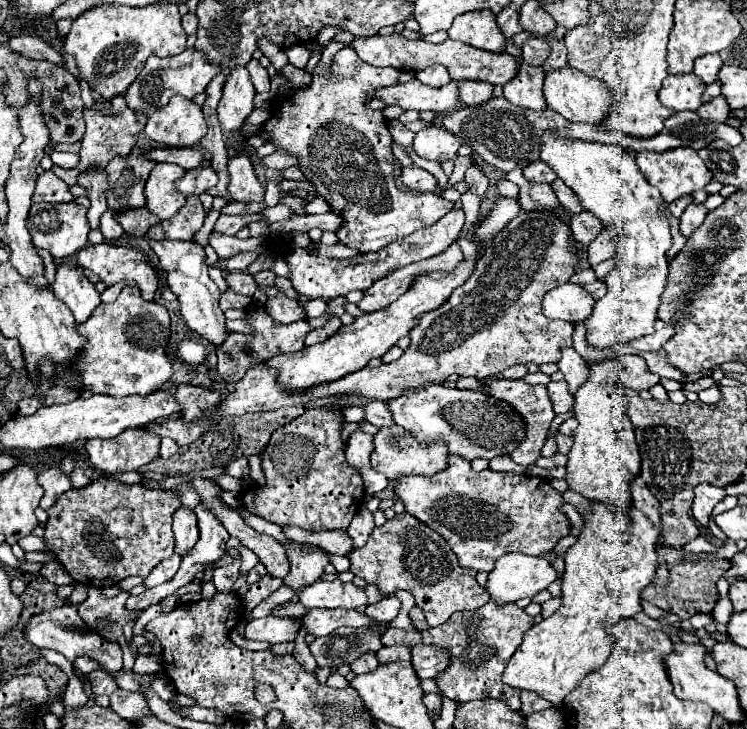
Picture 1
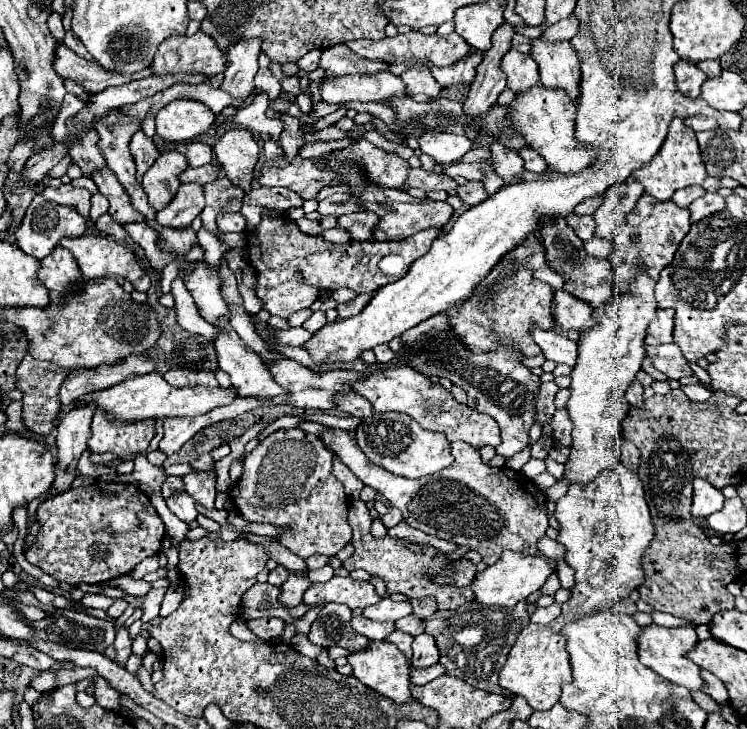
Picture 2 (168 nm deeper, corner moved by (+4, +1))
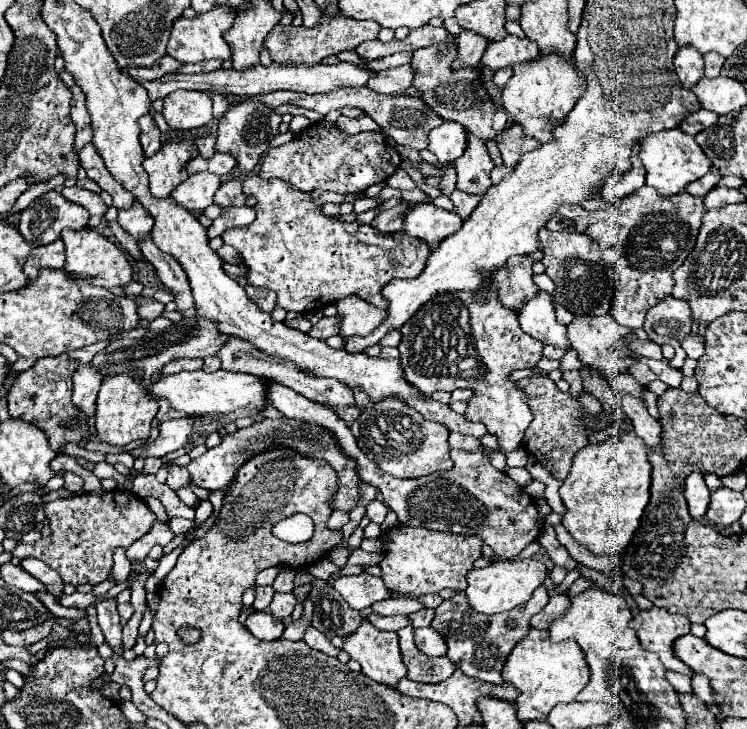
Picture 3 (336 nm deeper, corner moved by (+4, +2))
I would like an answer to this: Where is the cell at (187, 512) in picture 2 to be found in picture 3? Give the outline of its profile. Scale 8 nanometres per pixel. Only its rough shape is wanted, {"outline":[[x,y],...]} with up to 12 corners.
{"outline":[[185,467],[169,471],[167,485],[173,491],[191,485]]}

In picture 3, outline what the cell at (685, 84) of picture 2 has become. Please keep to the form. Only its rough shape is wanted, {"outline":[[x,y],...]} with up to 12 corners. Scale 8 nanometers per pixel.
{"outline":[[685,47],[675,73],[685,89],[703,77],[703,55]]}

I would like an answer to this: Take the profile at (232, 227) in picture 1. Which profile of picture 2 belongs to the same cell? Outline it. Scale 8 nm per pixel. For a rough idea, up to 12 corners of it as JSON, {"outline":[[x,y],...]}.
{"outline":[[241,212],[217,216],[219,232],[243,232]]}

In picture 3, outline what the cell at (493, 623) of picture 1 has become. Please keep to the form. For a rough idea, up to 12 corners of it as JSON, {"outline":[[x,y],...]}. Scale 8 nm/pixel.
{"outline":[[463,591],[431,627],[465,675],[501,685],[501,669],[549,601],[485,615]]}

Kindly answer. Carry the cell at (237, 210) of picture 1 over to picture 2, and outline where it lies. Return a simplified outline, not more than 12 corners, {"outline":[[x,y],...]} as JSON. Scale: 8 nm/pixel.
{"outline":[[287,188],[251,190],[243,204],[281,212],[301,208],[303,198]]}

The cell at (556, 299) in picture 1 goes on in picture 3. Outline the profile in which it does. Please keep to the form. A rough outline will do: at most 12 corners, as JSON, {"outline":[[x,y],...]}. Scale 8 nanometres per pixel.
{"outline":[[611,313],[581,315],[567,339],[583,365],[601,369],[611,387],[643,399],[615,343],[642,328],[619,325]]}

